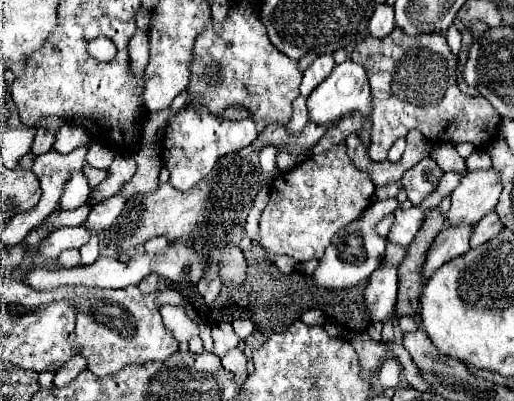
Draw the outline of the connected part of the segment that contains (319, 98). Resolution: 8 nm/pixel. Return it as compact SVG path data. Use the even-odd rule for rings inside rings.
M348 58L342 64L336 64L332 74L308 96L308 112L310 112L312 122L324 124L324 122L340 118L348 112L354 112L354 110L360 112L364 118L368 118L372 112L372 94L370 94L368 76L366 76L362 64Z

